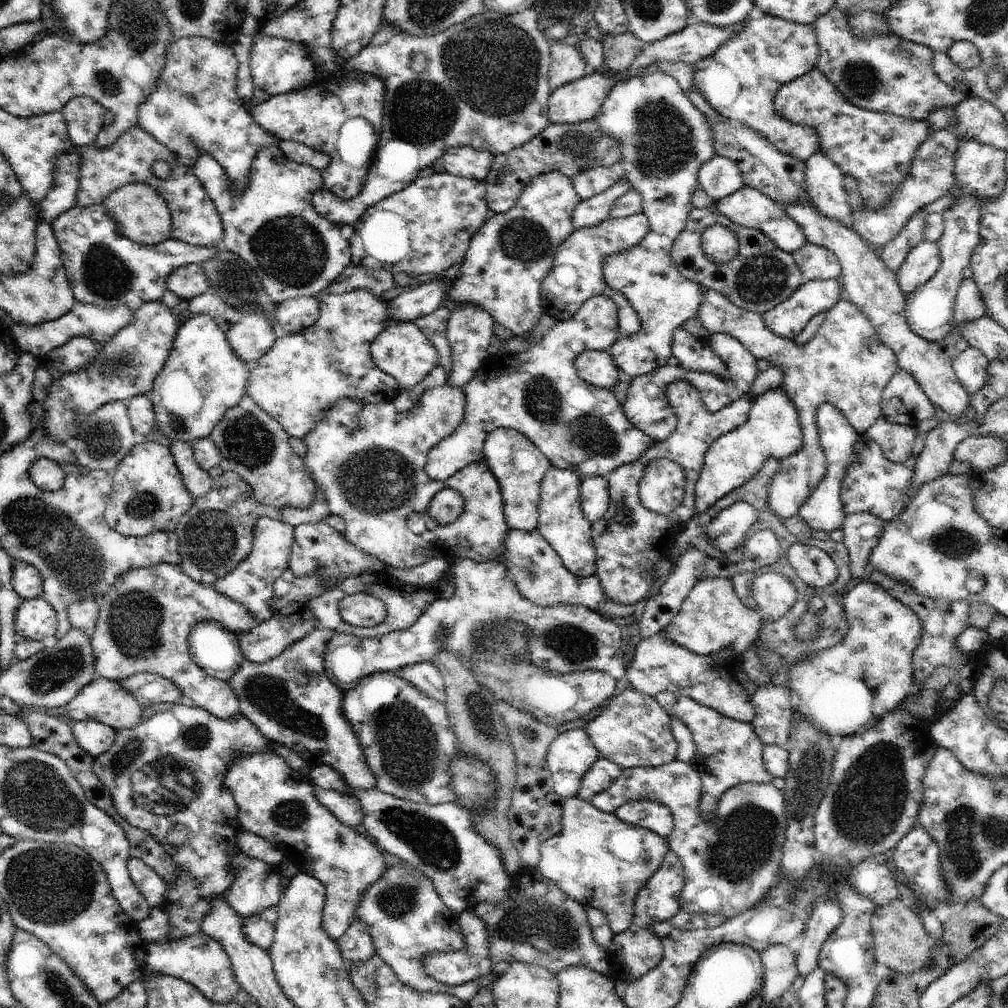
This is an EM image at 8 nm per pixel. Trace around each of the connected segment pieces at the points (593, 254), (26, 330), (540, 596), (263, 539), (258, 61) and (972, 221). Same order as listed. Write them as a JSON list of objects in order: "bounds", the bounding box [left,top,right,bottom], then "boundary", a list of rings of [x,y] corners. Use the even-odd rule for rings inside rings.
[{"bounds":[540,212,649,336],"boundary":[[[640,212],[625,218],[604,220],[601,224],[576,229],[564,242],[558,246],[554,254],[552,268],[544,276],[540,284],[540,306],[544,315],[553,317],[556,321],[566,321],[574,317],[574,314],[594,296],[608,296],[618,307],[618,330],[621,336],[630,336],[640,329],[641,320],[638,313],[632,308],[632,304],[626,297],[610,288],[604,280],[604,260],[612,254],[620,254],[630,250],[648,235],[649,219]]]},{"bounds":[10,302,134,359],"boundary":[[[76,302],[71,310],[57,320],[46,322],[43,325],[26,326],[24,324],[14,324],[10,329],[13,339],[16,340],[20,353],[31,353],[40,359],[44,359],[46,354],[52,350],[63,346],[70,338],[76,336],[86,336],[92,338],[98,347],[108,342],[118,330],[128,326],[134,318],[133,312],[127,307],[114,306],[114,308],[100,308],[94,304],[83,304]]]},{"bounds":[498,530,608,613],"boundary":[[[508,530],[504,538],[504,554],[498,558],[498,562],[506,568],[508,578],[512,578],[516,590],[538,606],[582,606],[598,613],[596,608],[608,600],[596,574],[589,575],[588,578],[571,574],[560,556],[537,530],[532,530],[532,532]]]},{"bounds":[214,517,294,623],"boundary":[[[263,517],[254,526],[254,540],[250,554],[236,566],[236,570],[214,584],[216,592],[227,598],[234,598],[236,602],[244,604],[254,614],[254,618],[262,623],[268,621],[274,614],[273,585],[276,580],[289,568],[292,544],[294,543],[294,527],[284,523],[279,518]]]},{"bounds":[249,36,319,97],"boundary":[[[272,36],[256,38],[250,50],[249,68],[254,87],[266,91],[270,97],[308,87],[319,72],[304,44]]]},{"bounds":[905,196,983,342],"boundary":[[[968,196],[945,212],[945,228],[942,237],[937,241],[942,258],[941,266],[931,280],[905,296],[908,325],[912,328],[912,332],[929,342],[944,340],[952,330],[956,296],[963,282],[962,270],[969,267],[972,254],[980,241],[982,208],[983,206],[974,196]]]}]

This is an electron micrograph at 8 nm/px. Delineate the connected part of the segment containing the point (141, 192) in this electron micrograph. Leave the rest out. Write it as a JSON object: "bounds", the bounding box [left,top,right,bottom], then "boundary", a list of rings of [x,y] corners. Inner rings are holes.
{"bounds":[103,184,171,246],"boundary":[[[128,184],[112,192],[103,202],[123,236],[146,246],[156,246],[170,239],[171,213],[160,194],[148,184]]]}

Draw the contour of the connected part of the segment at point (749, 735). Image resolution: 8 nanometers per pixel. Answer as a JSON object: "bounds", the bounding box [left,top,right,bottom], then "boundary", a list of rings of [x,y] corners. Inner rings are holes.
{"bounds":[654,692,773,822],"boundary":[[[660,692],[654,696],[654,700],[669,713],[682,720],[695,740],[697,749],[697,772],[702,784],[702,800],[700,810],[703,810],[702,818],[712,822],[716,818],[712,813],[705,813],[705,810],[714,810],[722,794],[734,786],[748,784],[772,783],[773,776],[764,768],[762,752],[764,744],[755,734],[754,726],[751,723],[741,722],[723,715],[716,710],[702,706],[692,698],[678,695],[677,693]]]}

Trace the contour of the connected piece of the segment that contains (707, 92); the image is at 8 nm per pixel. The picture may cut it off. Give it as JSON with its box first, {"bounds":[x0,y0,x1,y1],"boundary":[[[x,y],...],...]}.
{"bounds":[693,15,820,162],"boundary":[[[765,15],[759,20],[750,20],[748,26],[744,26],[744,30],[738,32],[738,36],[730,38],[730,42],[720,44],[714,54],[710,54],[708,58],[693,65],[695,67],[695,88],[718,114],[750,126],[756,132],[763,134],[780,152],[805,162],[819,150],[820,136],[816,134],[816,130],[812,126],[792,124],[786,118],[782,118],[774,110],[774,98],[782,86],[817,69],[819,54],[814,26]]]}

